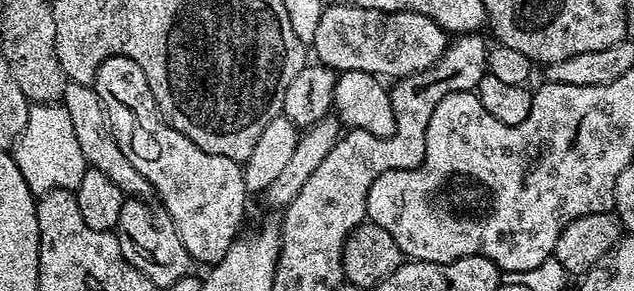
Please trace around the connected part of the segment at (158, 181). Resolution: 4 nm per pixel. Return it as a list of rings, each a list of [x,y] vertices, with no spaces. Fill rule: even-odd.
[[[122,56],[107,58],[99,66],[95,87],[99,98],[104,102],[105,108],[109,112],[109,125],[113,131],[115,142],[119,142],[119,150],[123,150],[127,162],[131,162],[131,166],[135,166],[135,170],[139,170],[139,174],[143,174],[143,178],[147,178],[149,187],[155,193],[155,196],[157,192],[158,197],[156,196],[156,199],[159,201],[161,207],[167,210],[167,214],[175,222],[175,226],[179,230],[179,238],[183,238],[183,246],[187,246],[187,254],[189,255],[190,261],[197,263],[198,260],[199,263],[205,264],[204,266],[218,264],[227,254],[227,250],[231,250],[234,240],[238,239],[240,232],[237,231],[240,230],[241,219],[245,216],[245,199],[247,199],[247,193],[245,190],[245,173],[242,165],[231,158],[223,158],[219,154],[207,154],[207,150],[199,150],[199,146],[195,146],[195,142],[191,142],[191,138],[187,138],[182,132],[172,128],[170,124],[162,118],[161,111],[157,109],[157,103],[151,94],[151,86],[147,82],[147,74],[143,74],[139,62],[131,62],[131,58],[123,58]]]

